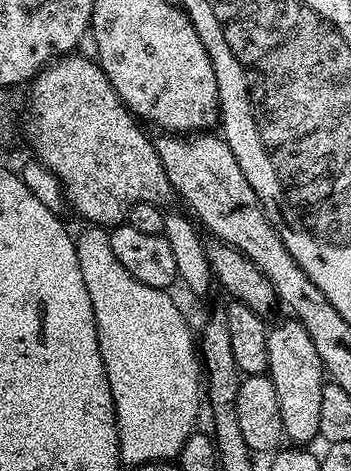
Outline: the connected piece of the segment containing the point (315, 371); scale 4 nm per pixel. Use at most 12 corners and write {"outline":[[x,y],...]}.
{"outline":[[295,319],[268,330],[285,438],[320,437],[326,374]]}

